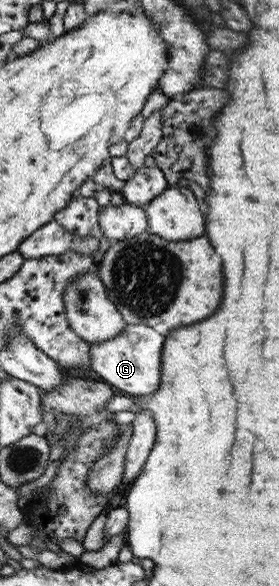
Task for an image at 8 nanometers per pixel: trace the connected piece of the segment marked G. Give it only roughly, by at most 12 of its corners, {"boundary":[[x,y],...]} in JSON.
{"boundary":[[144,324],[90,342],[90,368],[116,393],[151,395],[163,336]]}

